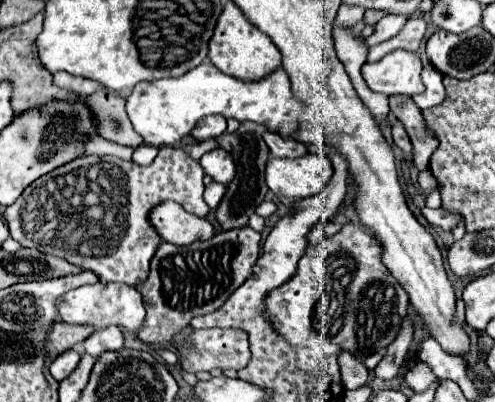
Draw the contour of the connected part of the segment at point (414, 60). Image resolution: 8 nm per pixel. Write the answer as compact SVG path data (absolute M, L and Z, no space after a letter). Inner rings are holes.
M394 50L374 64L362 66L362 76L374 92L394 96L394 94L422 94L424 84L420 80L422 62L416 52Z

